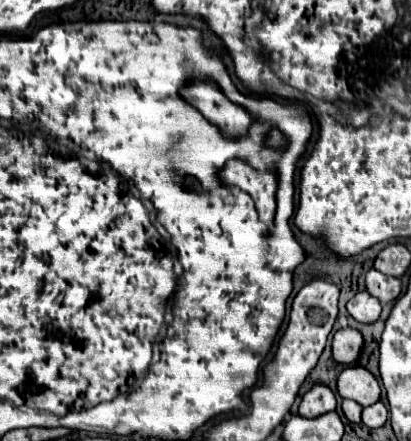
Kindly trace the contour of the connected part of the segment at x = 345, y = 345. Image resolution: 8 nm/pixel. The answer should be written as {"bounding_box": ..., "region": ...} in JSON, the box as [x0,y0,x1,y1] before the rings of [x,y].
{"bounding_box":[333,328,363,364],"region":[[[341,328],[333,336],[333,358],[341,364],[351,364],[359,358],[363,336],[355,328]]]}

